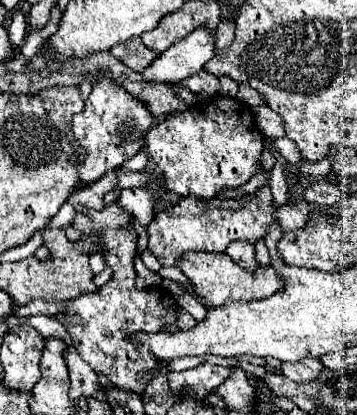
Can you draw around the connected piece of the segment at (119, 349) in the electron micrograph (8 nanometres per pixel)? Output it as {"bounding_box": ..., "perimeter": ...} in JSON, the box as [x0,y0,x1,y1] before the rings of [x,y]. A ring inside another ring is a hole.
{"bounding_box":[52,229,176,393],"perimeter":[[[134,229],[130,231],[100,231],[94,233],[98,237],[98,247],[94,251],[102,251],[106,263],[112,267],[114,277],[94,295],[82,295],[74,301],[64,303],[64,311],[52,315],[56,321],[64,323],[68,335],[80,357],[94,369],[96,375],[108,377],[114,385],[122,389],[132,389],[136,393],[144,391],[144,385],[150,377],[140,377],[140,373],[156,367],[150,355],[138,355],[130,343],[126,343],[126,335],[146,331],[156,333],[164,325],[176,321],[176,303],[162,287],[146,287],[138,291],[134,287],[134,257],[136,257],[136,241],[138,235]],[[68,317],[80,317],[82,323],[70,323]]]}

